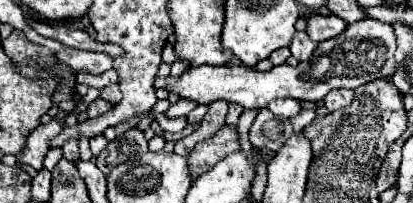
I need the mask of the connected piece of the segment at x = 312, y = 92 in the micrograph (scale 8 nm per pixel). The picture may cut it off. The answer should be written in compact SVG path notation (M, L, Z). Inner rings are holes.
M365 19L365 21L359 21L355 25L349 25L341 35L329 39L329 41L323 41L317 45L317 49L313 51L313 57L311 61L305 61L305 63L299 63L297 67L291 67L291 65L277 65L265 73L257 71L257 69L251 69L251 67L245 67L245 65L221 65L221 67L211 67L211 65L201 65L201 67L195 67L195 69L189 69L185 73L181 73L179 77L165 77L165 79L155 79L155 87L163 87L167 91L173 91L177 93L179 97L185 97L185 99L193 99L197 103L213 103L217 99L223 99L227 103L239 103L243 107L267 107L267 103L271 99L277 99L277 97L293 97L297 101L321 101L329 91L333 89L357 89L361 85L367 85L371 81L377 81L377 79L387 79L391 81L391 77L395 75L395 33L393 33L393 27L387 25L387 23L381 23L377 19Z

